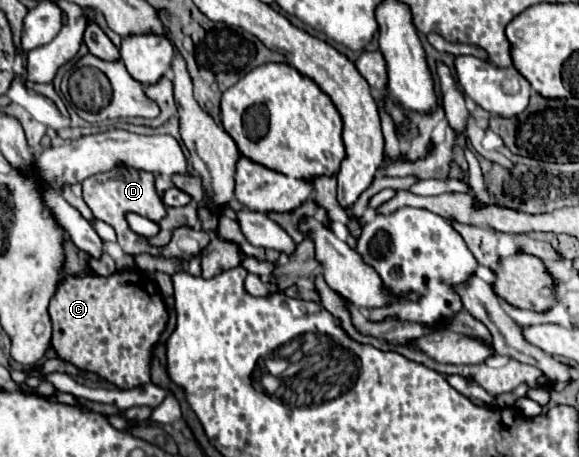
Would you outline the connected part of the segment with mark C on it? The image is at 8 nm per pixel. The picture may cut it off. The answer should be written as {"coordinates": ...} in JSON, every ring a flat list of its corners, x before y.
{"coordinates":[[140,268,110,276,64,276,50,298,52,348,56,354,88,372,96,372,122,390,150,382,150,360,168,324,168,310,154,280]]}

